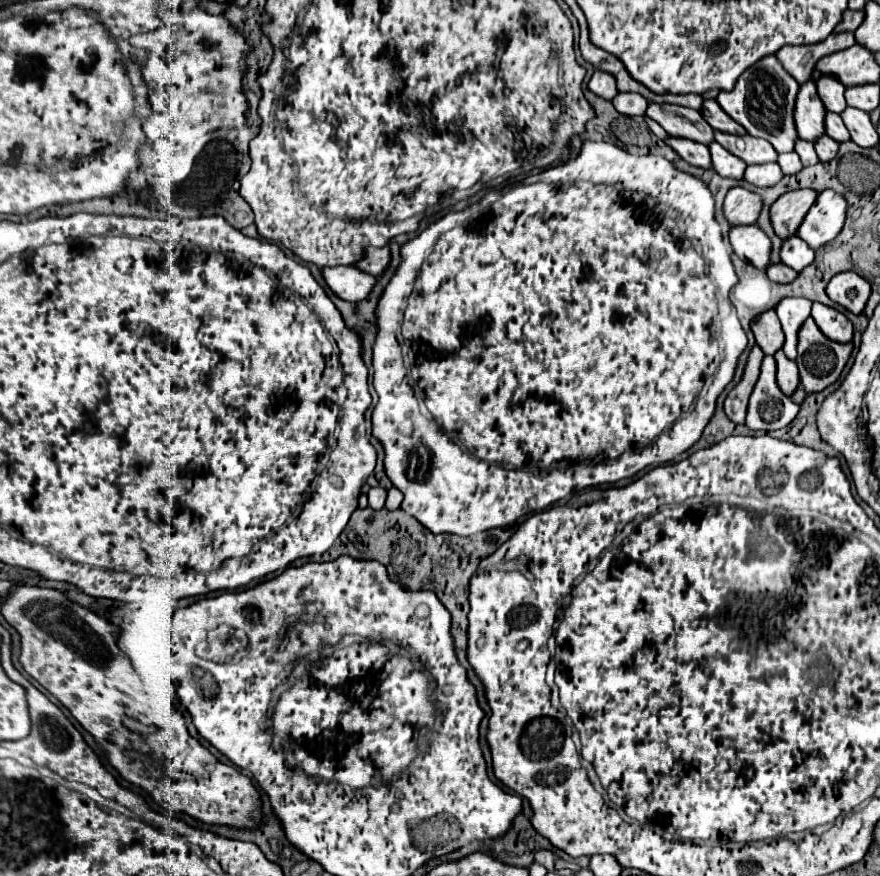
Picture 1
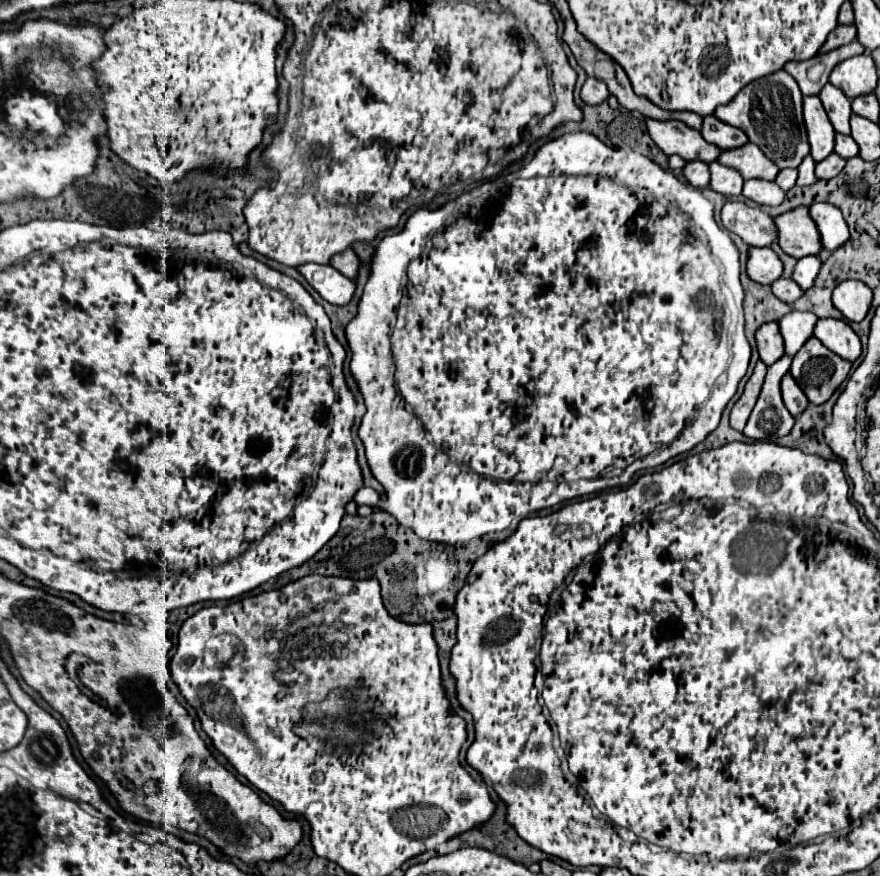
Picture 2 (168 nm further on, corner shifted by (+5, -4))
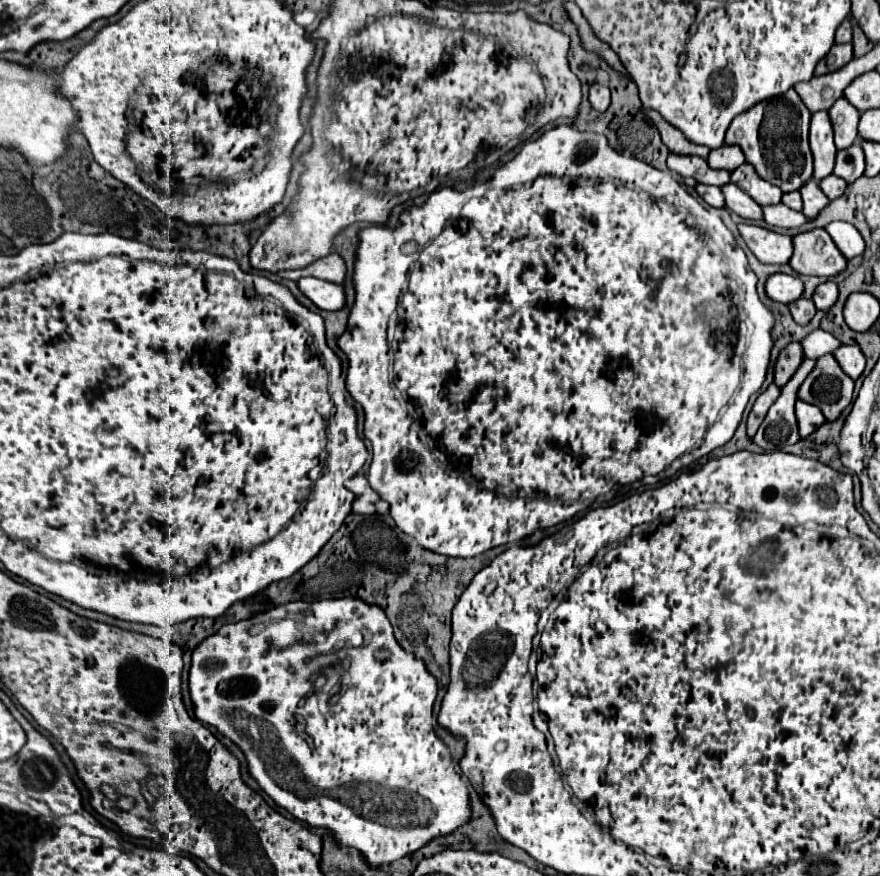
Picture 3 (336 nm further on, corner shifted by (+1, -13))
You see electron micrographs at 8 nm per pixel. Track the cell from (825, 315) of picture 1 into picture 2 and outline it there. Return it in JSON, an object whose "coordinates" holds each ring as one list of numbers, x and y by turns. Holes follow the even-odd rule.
{"coordinates":[[819,320,815,336,821,340,823,346,827,346,831,352,849,362,855,362,861,356,861,340,843,320]]}

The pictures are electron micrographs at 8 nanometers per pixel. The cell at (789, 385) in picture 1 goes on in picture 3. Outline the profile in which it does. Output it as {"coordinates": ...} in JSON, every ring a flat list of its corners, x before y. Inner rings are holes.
{"coordinates":[[797,399,797,403,795,403,795,415,797,415,797,421,799,421,801,437,807,437,825,421,823,413,817,407,813,407,813,405,809,405,801,399]]}

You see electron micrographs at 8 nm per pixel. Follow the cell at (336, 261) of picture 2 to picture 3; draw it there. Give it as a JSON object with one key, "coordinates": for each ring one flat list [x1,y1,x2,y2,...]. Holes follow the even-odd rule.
{"coordinates":[[331,253,327,257,317,259,309,267,303,267,303,269,297,269,297,271,281,271,279,277,299,281,301,277,311,275,311,277,319,277,319,279,325,279,325,281,331,281,331,283,343,283,345,273,347,273,347,267,345,267,343,257,339,253]]}

